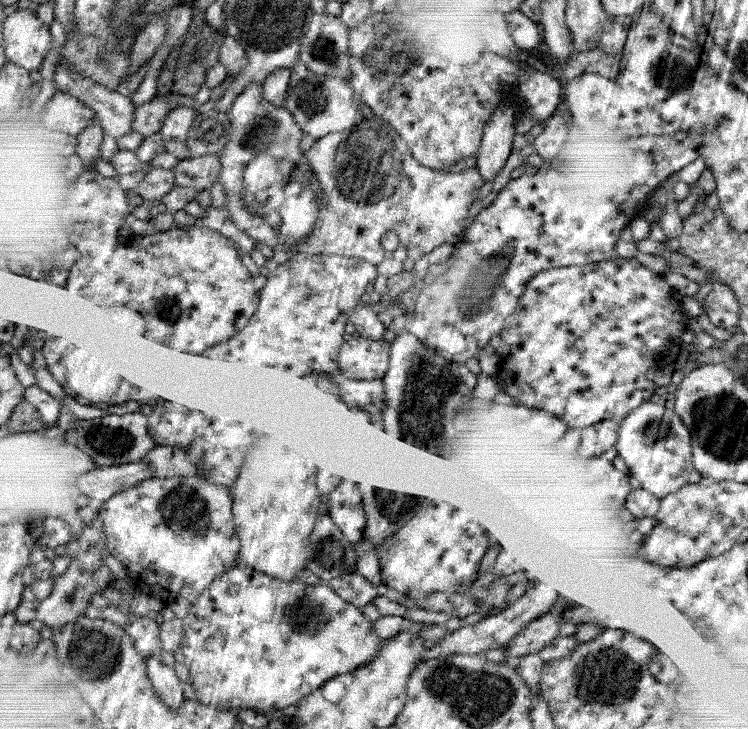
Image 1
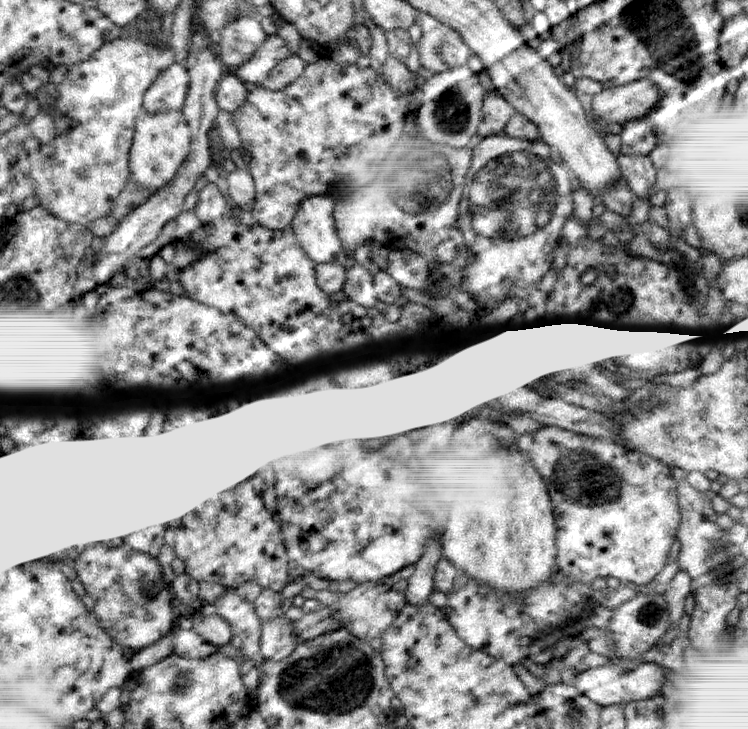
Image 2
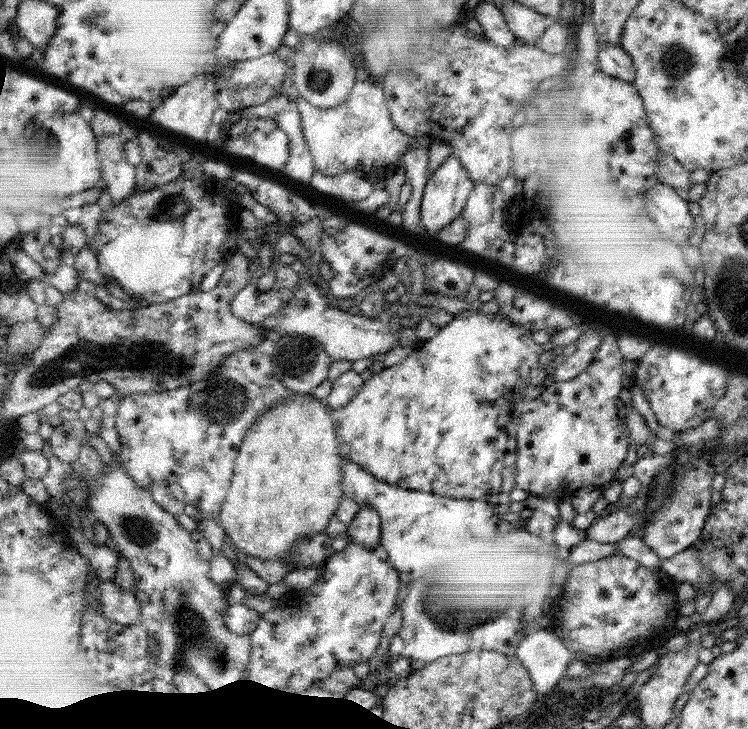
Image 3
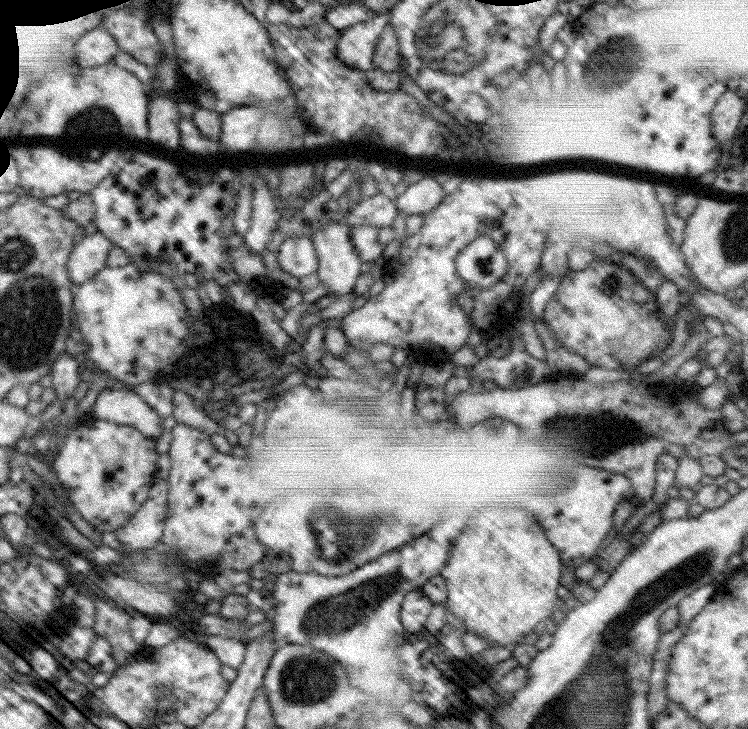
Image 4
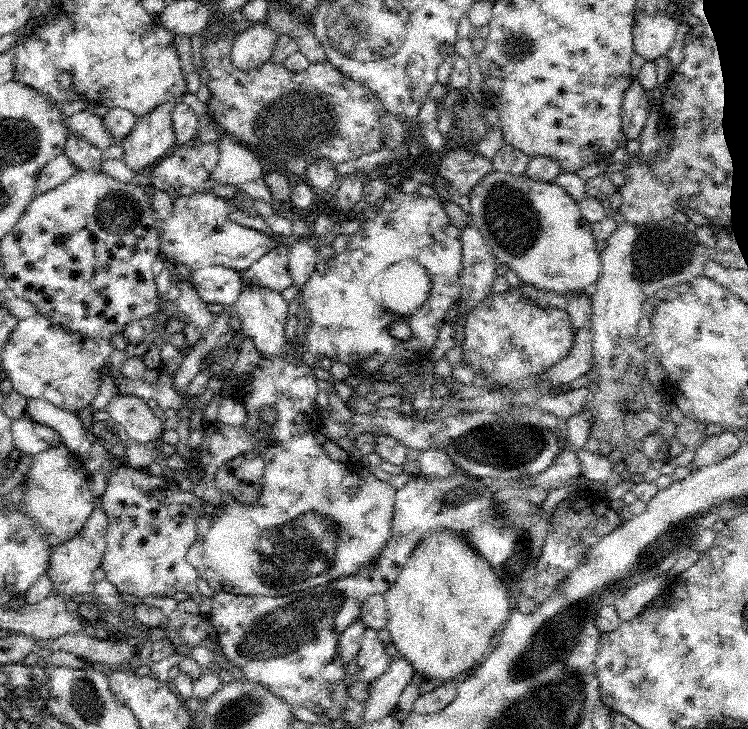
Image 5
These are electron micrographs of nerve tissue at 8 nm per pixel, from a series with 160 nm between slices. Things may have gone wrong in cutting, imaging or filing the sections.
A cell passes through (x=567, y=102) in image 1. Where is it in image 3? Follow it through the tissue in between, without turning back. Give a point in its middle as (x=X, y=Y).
(x=613, y=152)

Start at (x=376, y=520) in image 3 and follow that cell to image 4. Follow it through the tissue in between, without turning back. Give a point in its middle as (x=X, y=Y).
(x=415, y=607)

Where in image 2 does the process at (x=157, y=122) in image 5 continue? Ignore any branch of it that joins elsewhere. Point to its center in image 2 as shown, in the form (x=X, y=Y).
(x=274, y=48)

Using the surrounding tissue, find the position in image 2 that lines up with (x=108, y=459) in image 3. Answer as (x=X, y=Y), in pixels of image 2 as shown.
(x=684, y=542)

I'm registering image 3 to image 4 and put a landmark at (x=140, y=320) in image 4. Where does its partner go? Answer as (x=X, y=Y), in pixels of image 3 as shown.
(x=632, y=298)

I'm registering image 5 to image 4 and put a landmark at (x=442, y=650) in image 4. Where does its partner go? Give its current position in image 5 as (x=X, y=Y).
(x=389, y=663)

